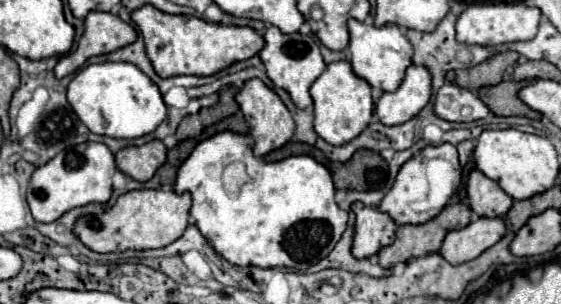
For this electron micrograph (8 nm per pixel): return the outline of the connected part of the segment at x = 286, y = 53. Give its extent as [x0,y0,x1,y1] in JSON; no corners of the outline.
[258,25,326,109]

